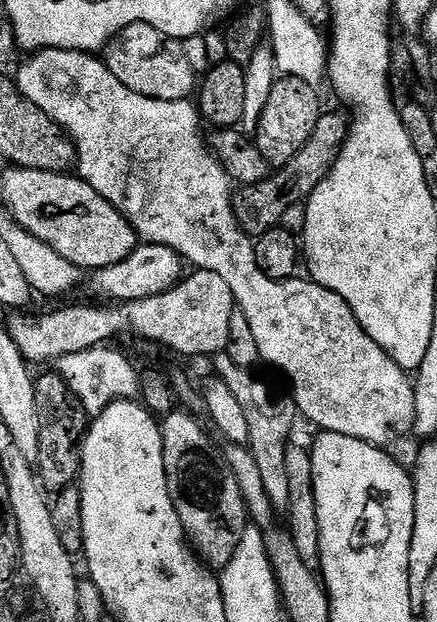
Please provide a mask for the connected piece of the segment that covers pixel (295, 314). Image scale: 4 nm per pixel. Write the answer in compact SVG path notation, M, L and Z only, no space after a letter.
M43 47L32 53L35 54L19 69L19 77L17 76L19 93L25 99L29 99L29 103L33 103L38 109L45 111L45 115L49 115L49 119L53 119L59 125L60 130L70 137L71 142L75 145L78 176L82 177L85 183L89 183L89 187L93 187L93 191L97 191L97 195L101 195L101 199L105 199L113 207L117 207L117 211L121 211L125 220L135 228L136 238L140 242L169 247L174 253L179 254L188 266L195 265L191 267L196 270L213 271L217 275L221 275L221 279L225 279L229 291L233 291L237 308L245 315L245 319L249 319L249 328L252 329L253 336L257 339L257 351L260 358L264 362L268 361L269 364L276 365L291 380L290 392L304 418L308 417L313 424L320 425L318 427L320 430L349 435L353 439L368 441L369 444L380 447L388 444L386 441L394 435L395 429L404 428L406 430L411 426L415 386L408 370L393 363L393 359L389 359L387 352L381 347L377 347L377 343L373 343L373 339L369 339L369 335L361 327L357 315L353 315L349 303L345 303L345 299L341 299L341 295L321 287L310 279L271 281L269 275L265 275L265 271L261 271L261 267L257 267L257 255L252 238L248 237L245 230L239 228L235 218L233 182L225 170L219 166L219 161L209 148L208 142L207 145L203 142L203 137L199 134L201 114L190 100L162 101L161 99L149 99L145 95L137 95L133 91L129 91L129 87L125 87L125 83L121 83L121 79L117 79L117 75L113 75L113 71L109 71L106 63L98 56L90 53L78 53L76 49L60 49L58 47Z

